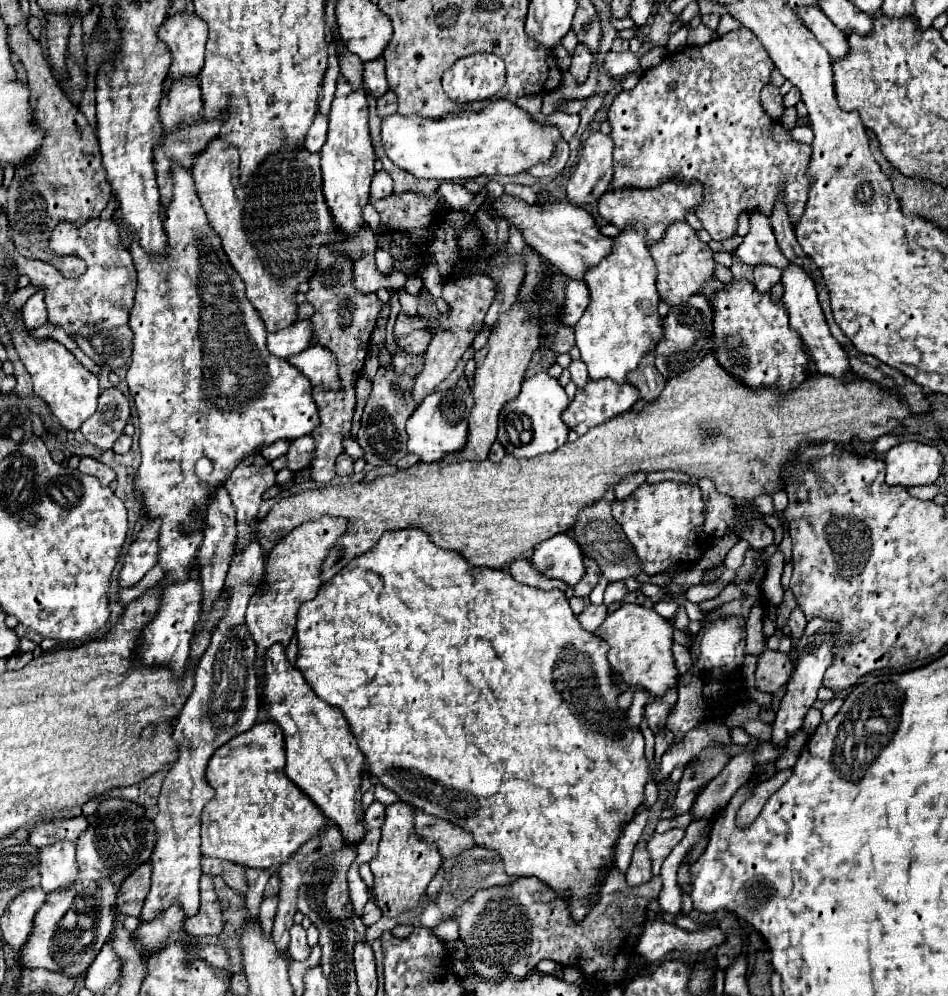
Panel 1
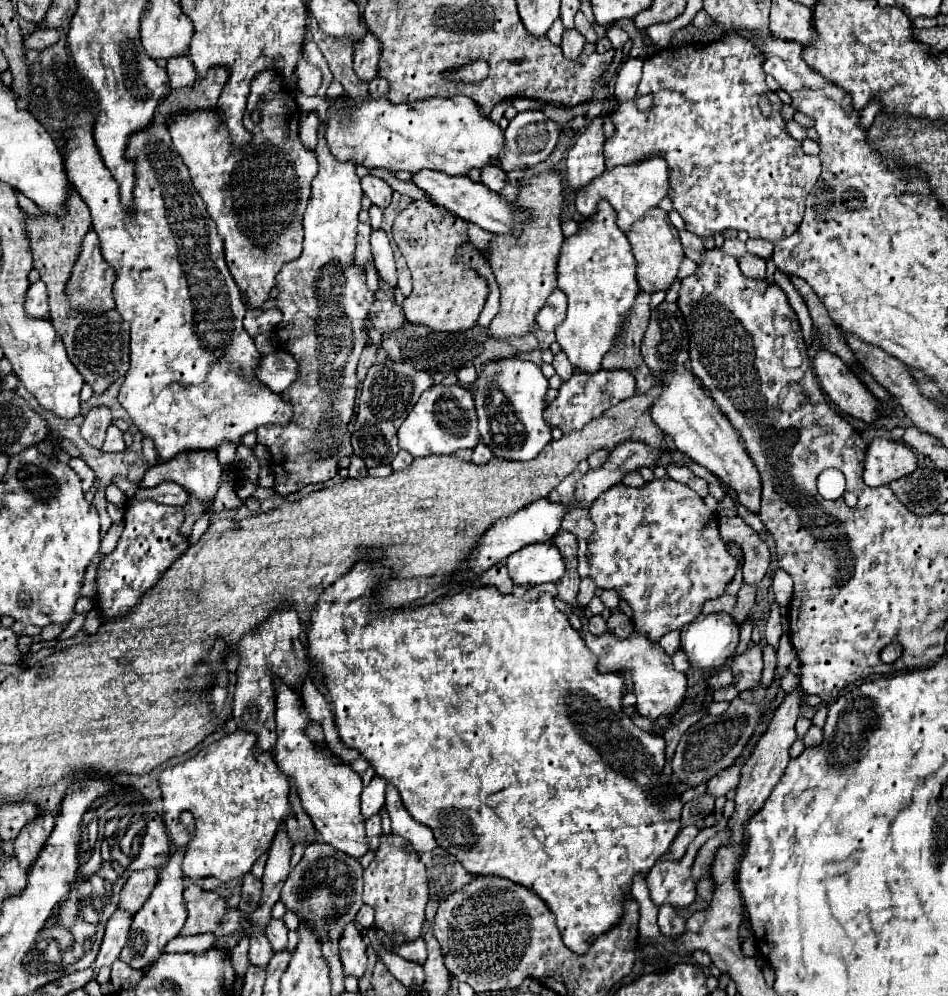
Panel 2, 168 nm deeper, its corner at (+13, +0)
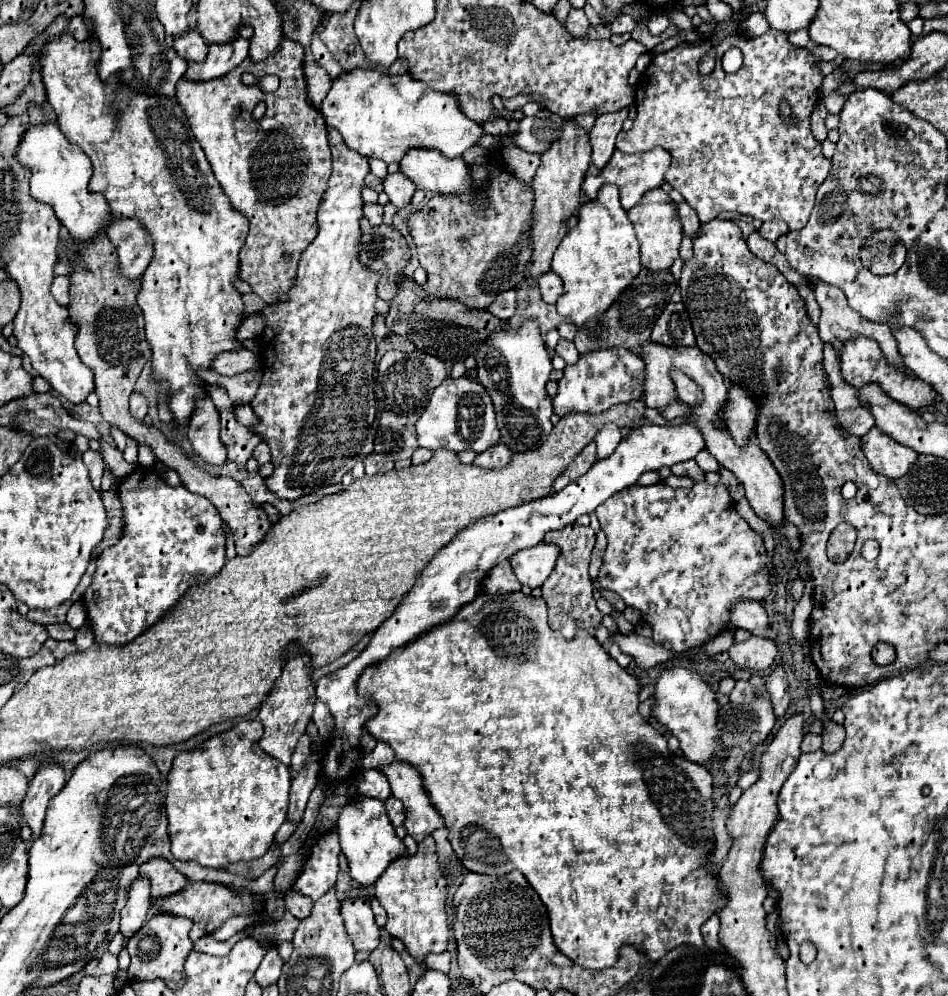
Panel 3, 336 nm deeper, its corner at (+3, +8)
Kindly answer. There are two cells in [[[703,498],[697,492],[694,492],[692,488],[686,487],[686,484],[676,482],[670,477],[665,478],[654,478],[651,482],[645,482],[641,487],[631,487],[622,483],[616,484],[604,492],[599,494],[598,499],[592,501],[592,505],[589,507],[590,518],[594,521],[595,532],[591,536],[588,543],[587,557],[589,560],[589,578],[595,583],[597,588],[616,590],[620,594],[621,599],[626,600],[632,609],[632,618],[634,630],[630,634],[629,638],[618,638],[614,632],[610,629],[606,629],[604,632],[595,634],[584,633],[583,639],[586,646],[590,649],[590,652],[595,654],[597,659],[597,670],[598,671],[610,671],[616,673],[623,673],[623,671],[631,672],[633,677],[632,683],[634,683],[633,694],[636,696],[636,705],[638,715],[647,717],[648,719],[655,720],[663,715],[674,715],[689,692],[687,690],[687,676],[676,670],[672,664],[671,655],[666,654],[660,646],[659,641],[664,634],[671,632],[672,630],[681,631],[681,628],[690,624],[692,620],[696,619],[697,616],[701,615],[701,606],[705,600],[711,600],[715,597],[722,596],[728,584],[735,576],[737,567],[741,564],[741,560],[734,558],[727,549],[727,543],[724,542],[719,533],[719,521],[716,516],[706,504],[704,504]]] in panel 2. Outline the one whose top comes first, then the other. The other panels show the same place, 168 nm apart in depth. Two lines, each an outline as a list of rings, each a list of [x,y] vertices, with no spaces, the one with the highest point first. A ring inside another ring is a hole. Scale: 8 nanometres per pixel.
[[[670,477],[654,478],[651,482],[645,482],[641,487],[631,487],[622,483],[616,484],[599,494],[598,499],[592,501],[589,507],[590,518],[594,521],[595,532],[588,543],[587,557],[589,560],[589,578],[595,583],[597,588],[616,590],[621,599],[626,600],[632,609],[632,618],[634,629],[642,631],[642,634],[651,637],[652,641],[660,641],[660,638],[672,630],[681,631],[681,628],[690,624],[692,620],[701,615],[701,606],[705,600],[711,600],[722,596],[728,584],[735,576],[737,567],[741,560],[734,558],[727,549],[727,543],[724,542],[719,533],[719,521],[706,504],[703,498],[692,488],[686,487],[686,484],[676,482]]]
[[[607,628],[597,635],[584,633],[583,639],[590,652],[595,654],[598,671],[631,672],[638,715],[653,721],[663,715],[674,715],[685,698],[689,696],[687,676],[674,668],[671,655],[664,652],[659,641],[652,641],[651,637],[642,634],[642,631],[634,629],[629,638],[623,639],[618,638]]]

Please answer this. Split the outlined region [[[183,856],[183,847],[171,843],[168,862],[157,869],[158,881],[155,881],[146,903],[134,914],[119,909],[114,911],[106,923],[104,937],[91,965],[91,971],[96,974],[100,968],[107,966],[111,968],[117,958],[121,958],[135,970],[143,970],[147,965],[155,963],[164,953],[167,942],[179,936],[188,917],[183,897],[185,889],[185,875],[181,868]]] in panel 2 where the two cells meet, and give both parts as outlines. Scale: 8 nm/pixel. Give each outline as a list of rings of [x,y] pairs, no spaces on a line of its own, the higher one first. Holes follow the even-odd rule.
[[[171,843],[168,862],[157,869],[158,881],[155,881],[150,896],[147,897],[146,903],[131,916],[128,939],[119,958],[135,970],[143,970],[147,965],[155,963],[164,953],[166,943],[179,936],[179,932],[188,917],[183,897],[185,889],[185,875],[181,868],[183,856],[183,847]]]
[[[117,909],[108,919],[102,943],[94,963],[91,965],[91,971],[95,974],[100,968],[107,966],[111,968],[112,964],[120,957],[122,948],[125,948],[128,939],[131,916],[133,914]]]

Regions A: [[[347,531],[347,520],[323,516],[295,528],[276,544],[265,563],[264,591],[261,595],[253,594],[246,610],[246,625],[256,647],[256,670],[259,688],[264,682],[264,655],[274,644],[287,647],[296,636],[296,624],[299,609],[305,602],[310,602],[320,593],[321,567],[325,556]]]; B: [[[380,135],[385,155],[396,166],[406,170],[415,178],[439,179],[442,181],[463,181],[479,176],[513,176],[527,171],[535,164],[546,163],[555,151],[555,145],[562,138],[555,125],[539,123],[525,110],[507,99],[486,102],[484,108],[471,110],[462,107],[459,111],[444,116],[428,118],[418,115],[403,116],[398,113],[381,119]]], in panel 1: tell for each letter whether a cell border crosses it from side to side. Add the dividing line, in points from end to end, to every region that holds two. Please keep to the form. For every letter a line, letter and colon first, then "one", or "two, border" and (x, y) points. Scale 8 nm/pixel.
A: one
B: one

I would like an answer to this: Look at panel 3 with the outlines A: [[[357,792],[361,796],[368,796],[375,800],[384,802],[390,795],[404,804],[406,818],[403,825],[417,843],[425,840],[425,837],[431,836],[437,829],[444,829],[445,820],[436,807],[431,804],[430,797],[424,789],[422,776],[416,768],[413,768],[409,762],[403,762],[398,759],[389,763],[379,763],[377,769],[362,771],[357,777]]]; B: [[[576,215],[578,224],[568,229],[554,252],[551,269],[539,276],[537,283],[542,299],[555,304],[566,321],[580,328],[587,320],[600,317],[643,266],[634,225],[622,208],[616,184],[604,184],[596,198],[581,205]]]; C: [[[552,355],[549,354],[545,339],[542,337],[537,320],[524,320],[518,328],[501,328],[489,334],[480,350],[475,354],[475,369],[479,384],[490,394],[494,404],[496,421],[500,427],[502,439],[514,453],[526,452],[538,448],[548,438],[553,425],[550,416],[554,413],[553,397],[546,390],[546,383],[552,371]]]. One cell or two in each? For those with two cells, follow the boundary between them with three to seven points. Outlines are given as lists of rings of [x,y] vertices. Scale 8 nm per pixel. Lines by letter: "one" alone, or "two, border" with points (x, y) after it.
A: two, border (376, 769), (387, 779), (391, 794)
B: two, border (551, 268), (559, 277), (563, 286), (555, 305)
C: one

